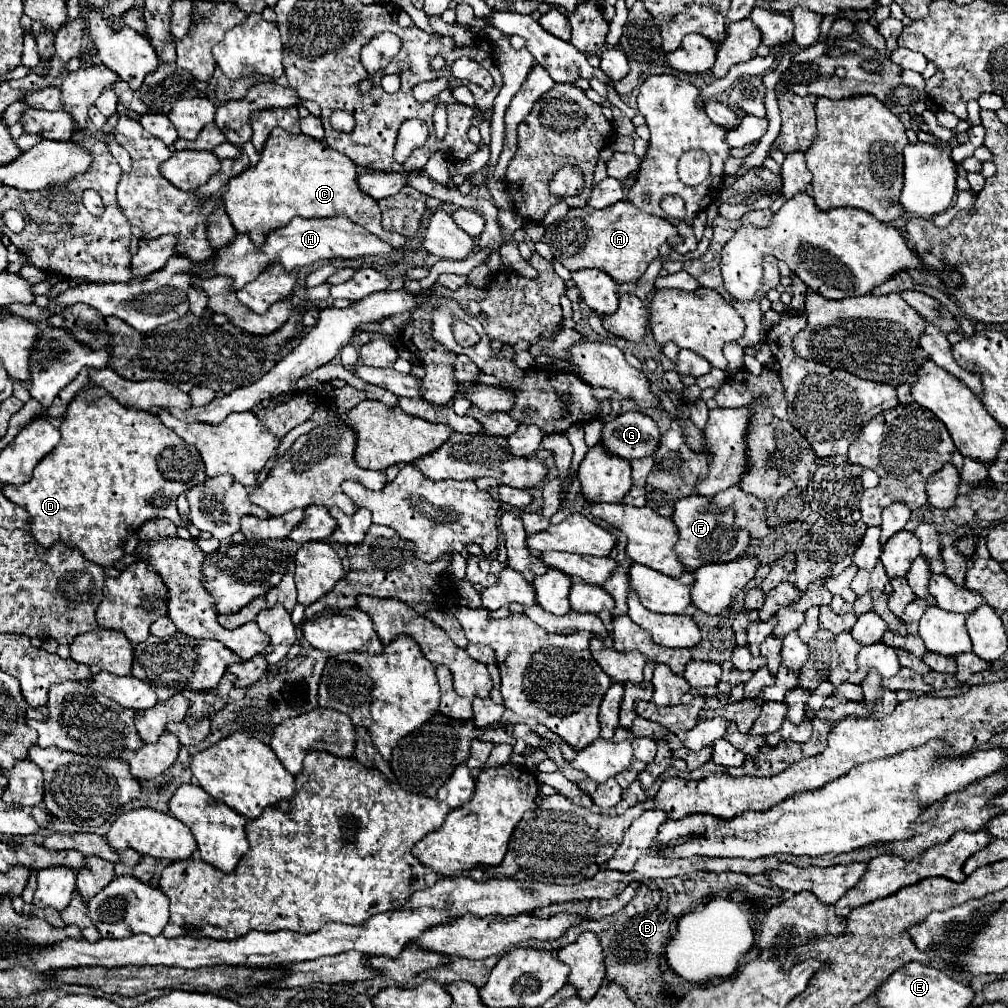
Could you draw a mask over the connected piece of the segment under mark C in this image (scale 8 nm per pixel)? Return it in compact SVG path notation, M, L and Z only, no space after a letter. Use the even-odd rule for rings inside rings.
M281 127L271 131L261 151L259 163L229 179L223 193L223 203L235 231L247 235L257 249L263 247L271 231L281 229L293 217L317 219L345 215L395 249L400 249L407 241L405 236L383 229L377 201L361 193L357 187L357 171L351 159L337 153L335 149L329 149L321 141L315 141L307 135L287 133Z

